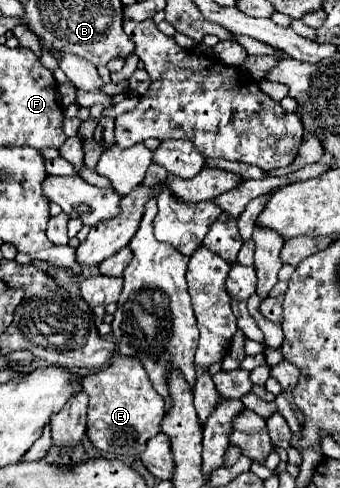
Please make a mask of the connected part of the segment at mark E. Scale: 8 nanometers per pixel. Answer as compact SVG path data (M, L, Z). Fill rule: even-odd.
M117 355L109 367L85 375L83 391L89 395L87 435L97 449L131 459L145 449L147 439L161 431L165 401L151 385L143 363L135 361L135 357Z

